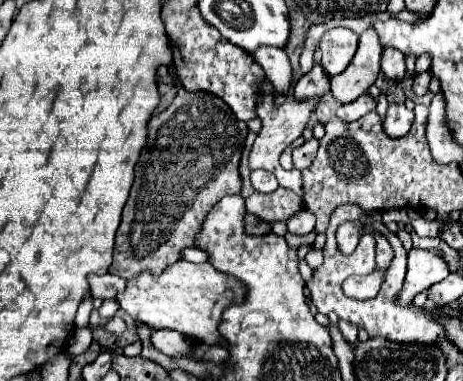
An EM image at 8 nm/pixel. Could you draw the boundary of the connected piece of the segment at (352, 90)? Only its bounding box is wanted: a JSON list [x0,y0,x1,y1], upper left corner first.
[331,29,383,105]

